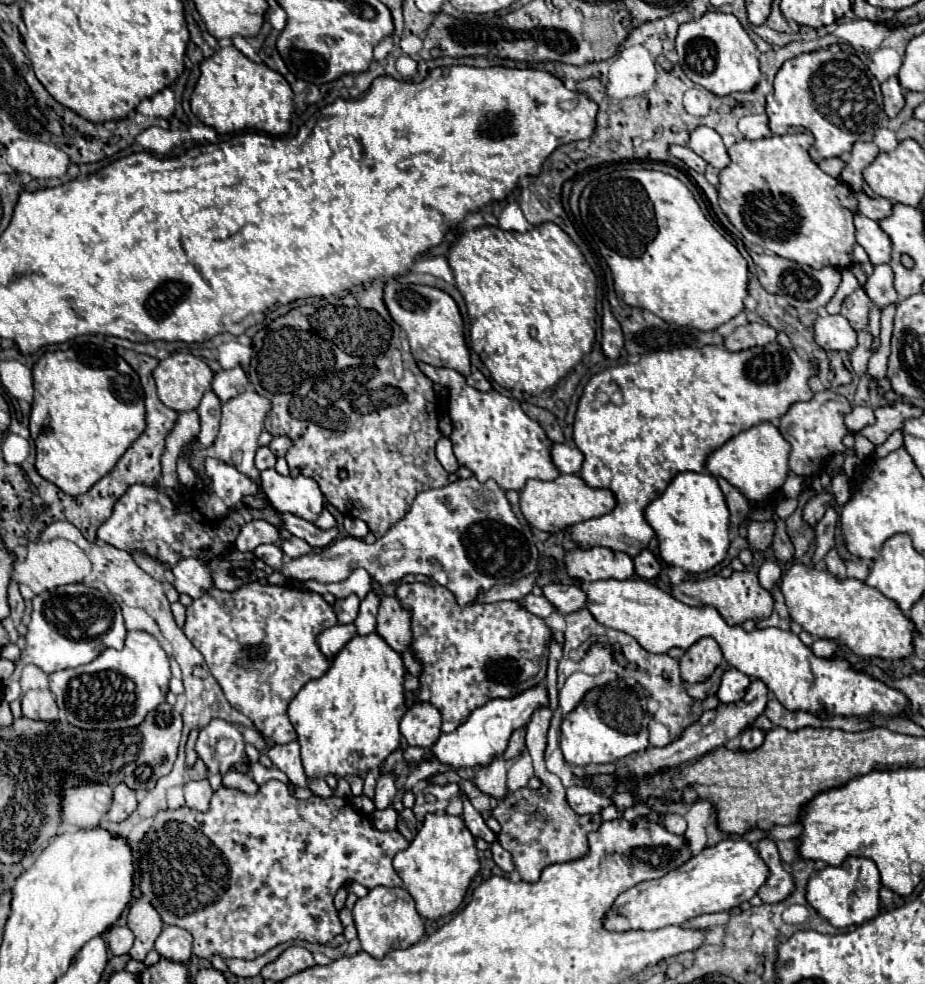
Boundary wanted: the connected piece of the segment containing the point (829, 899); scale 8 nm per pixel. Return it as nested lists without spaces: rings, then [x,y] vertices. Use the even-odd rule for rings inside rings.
[[[849,857],[839,867],[827,867],[815,873],[807,885],[809,905],[823,915],[833,927],[861,925],[879,913],[879,869],[867,857]]]

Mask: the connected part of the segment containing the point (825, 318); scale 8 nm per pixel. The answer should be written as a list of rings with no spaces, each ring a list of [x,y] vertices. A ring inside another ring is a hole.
[[[819,315],[813,323],[815,343],[825,351],[853,351],[857,333],[843,315]]]

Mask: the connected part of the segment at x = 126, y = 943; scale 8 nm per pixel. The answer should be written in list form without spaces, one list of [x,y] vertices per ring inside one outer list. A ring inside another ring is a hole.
[[[115,925],[105,933],[105,939],[107,939],[107,945],[109,945],[113,955],[125,955],[133,947],[135,935],[131,933],[129,927],[117,927]]]

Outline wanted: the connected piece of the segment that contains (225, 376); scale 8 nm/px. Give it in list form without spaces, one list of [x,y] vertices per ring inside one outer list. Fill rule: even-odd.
[[[235,367],[229,371],[219,371],[219,373],[215,373],[215,379],[213,379],[213,391],[225,403],[225,401],[237,397],[239,393],[243,393],[247,389],[247,381],[249,379],[241,367]]]

